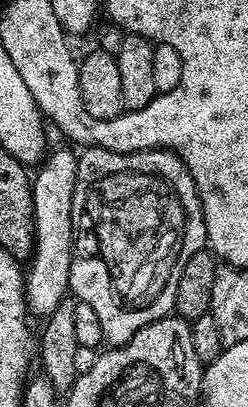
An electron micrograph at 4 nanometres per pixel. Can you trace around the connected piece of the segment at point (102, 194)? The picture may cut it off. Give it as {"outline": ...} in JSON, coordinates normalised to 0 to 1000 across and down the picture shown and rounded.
{"outline":[[[456,361],[444,364],[363,364],[335,383],[319,381],[306,393],[298,450],[290,455],[290,516],[282,518],[290,526],[290,565],[298,568],[298,612],[290,614],[290,654],[282,656],[282,717],[327,744],[371,752],[371,762],[387,762],[387,774],[403,781],[403,803],[419,808],[423,843],[444,850],[472,850],[512,845],[569,806],[702,767],[710,693],[726,693],[726,663],[742,663],[758,634],[774,634],[774,624],[819,617],[835,607],[835,597],[815,499],[798,484],[774,428],[714,373],[665,369],[480,373]]]}

